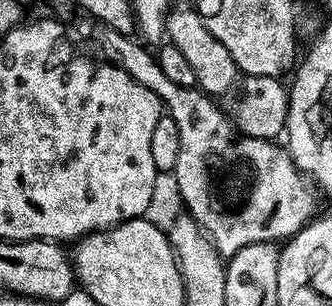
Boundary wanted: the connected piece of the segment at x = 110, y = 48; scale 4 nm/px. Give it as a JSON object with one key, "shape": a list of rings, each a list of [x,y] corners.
{"shape":[[[82,16],[75,24],[74,30],[72,26],[72,34],[80,46],[82,41],[83,51],[93,52],[103,63],[119,66],[124,72],[128,72],[128,76],[132,76],[132,80],[136,80],[136,84],[144,84],[144,88],[156,92],[165,113],[172,120],[176,120],[176,128],[180,128],[180,156],[176,156],[172,173],[179,184],[185,213],[198,223],[203,235],[213,242],[219,254],[231,256],[240,252],[240,248],[248,248],[248,244],[281,243],[283,240],[289,240],[315,217],[315,187],[310,179],[296,168],[285,145],[269,138],[253,138],[239,132],[227,113],[225,116],[221,108],[214,103],[217,101],[211,95],[198,89],[197,85],[181,87],[168,80],[157,57],[153,53],[149,54],[146,51],[149,49],[137,37],[116,32],[116,28],[89,16]]]}

